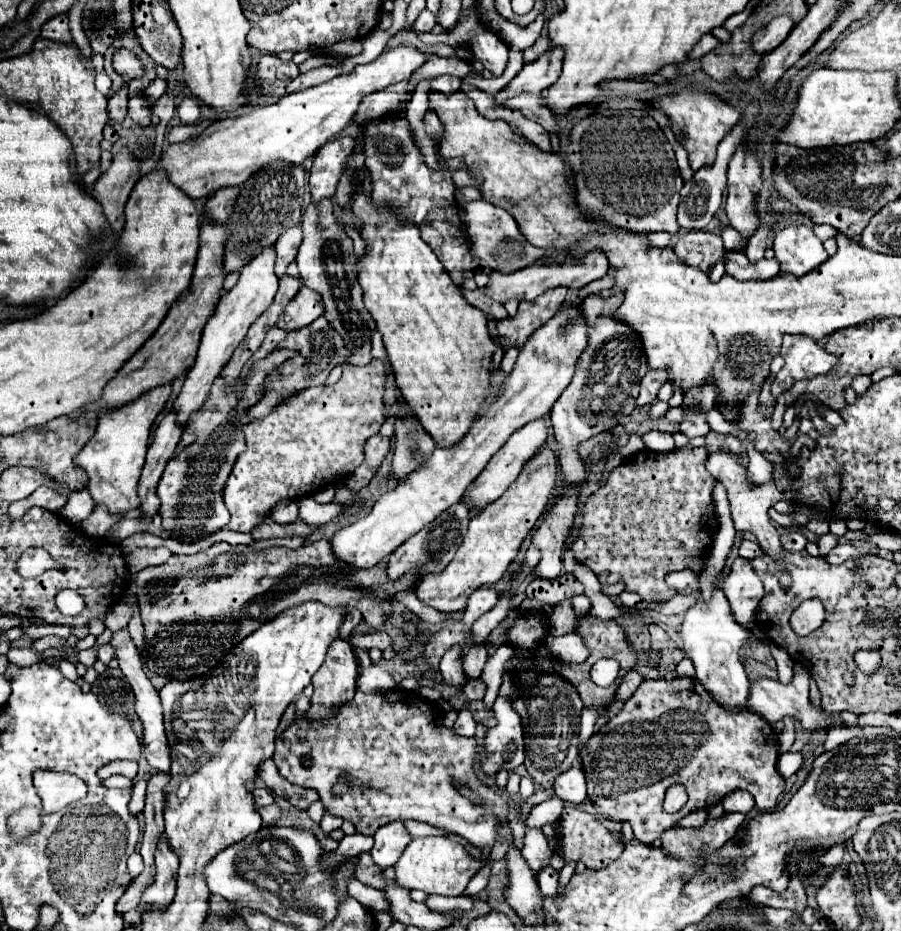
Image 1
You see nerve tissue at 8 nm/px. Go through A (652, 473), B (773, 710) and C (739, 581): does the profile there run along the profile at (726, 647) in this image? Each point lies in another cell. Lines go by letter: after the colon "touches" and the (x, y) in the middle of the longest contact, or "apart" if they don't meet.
A: touches (678, 570)
B: touches (747, 692)
C: touches (729, 606)

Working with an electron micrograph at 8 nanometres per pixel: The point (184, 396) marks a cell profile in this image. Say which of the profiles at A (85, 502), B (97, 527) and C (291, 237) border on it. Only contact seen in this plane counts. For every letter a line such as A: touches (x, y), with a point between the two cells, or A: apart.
A: apart
B: apart
C: touches (274, 262)

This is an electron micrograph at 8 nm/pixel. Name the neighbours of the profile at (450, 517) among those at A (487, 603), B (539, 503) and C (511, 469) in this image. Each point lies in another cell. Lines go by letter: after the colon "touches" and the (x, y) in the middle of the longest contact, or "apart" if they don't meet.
A: apart
B: touches (456, 550)
C: touches (467, 504)

